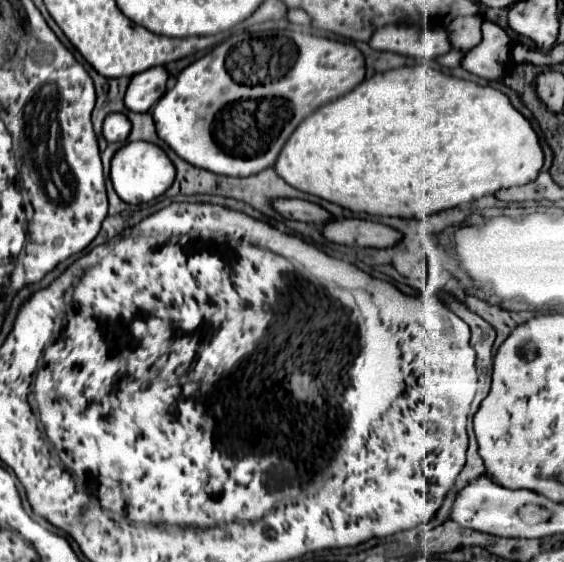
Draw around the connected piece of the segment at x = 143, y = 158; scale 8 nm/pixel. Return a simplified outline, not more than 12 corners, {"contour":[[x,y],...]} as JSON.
{"contour":[[145,140],[111,160],[111,182],[127,204],[161,196],[175,180],[169,156]]}

